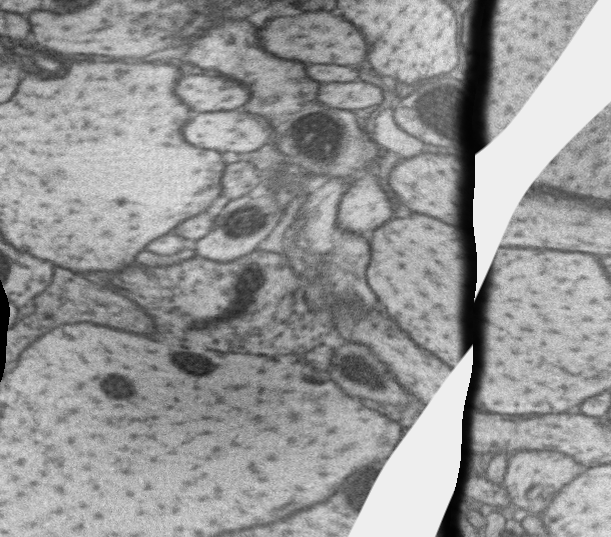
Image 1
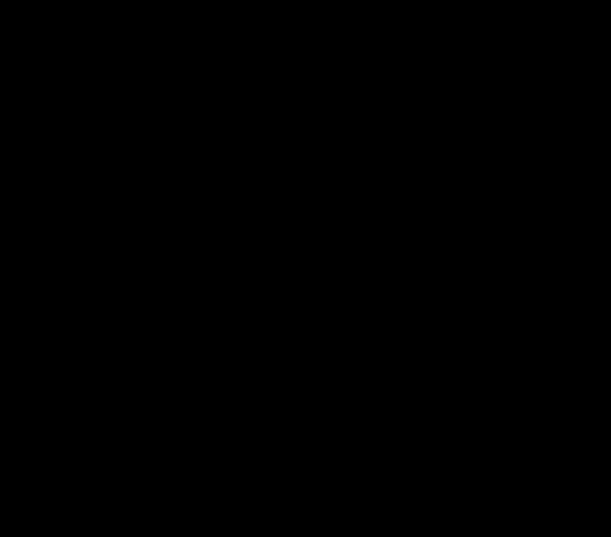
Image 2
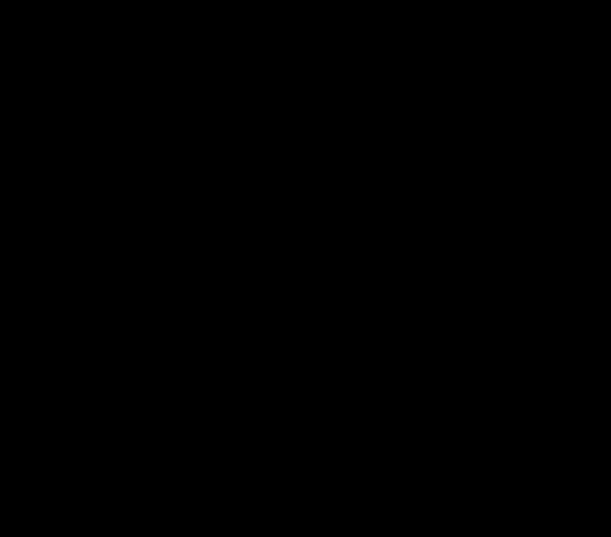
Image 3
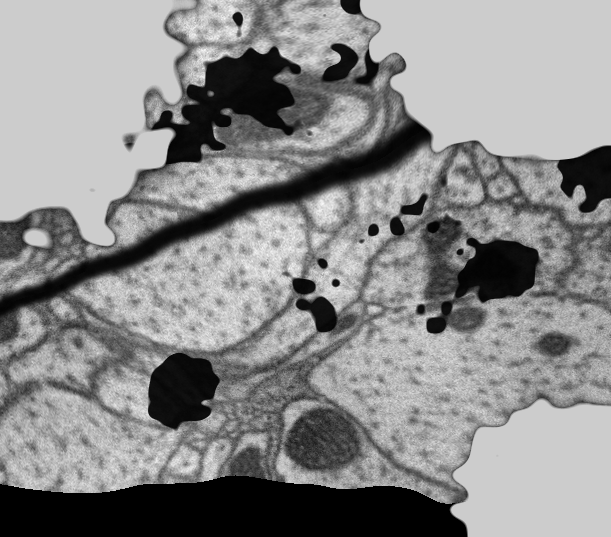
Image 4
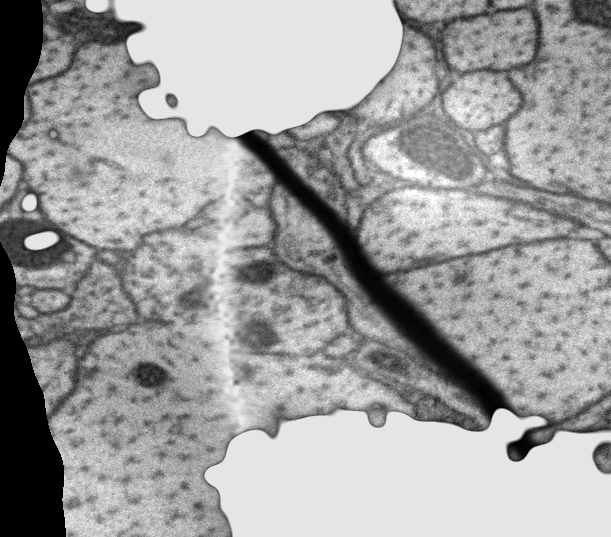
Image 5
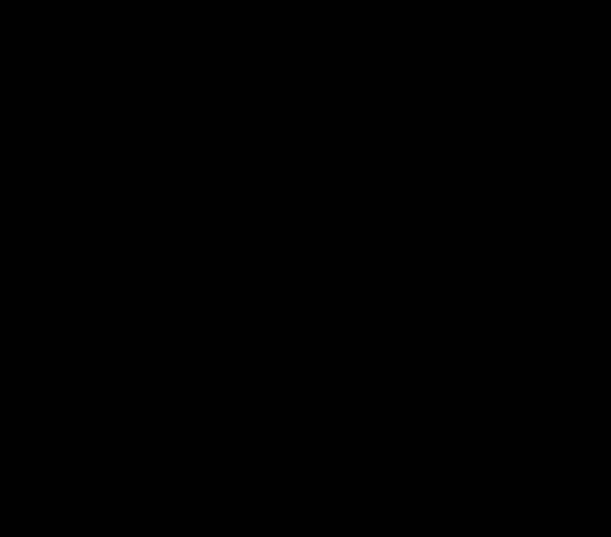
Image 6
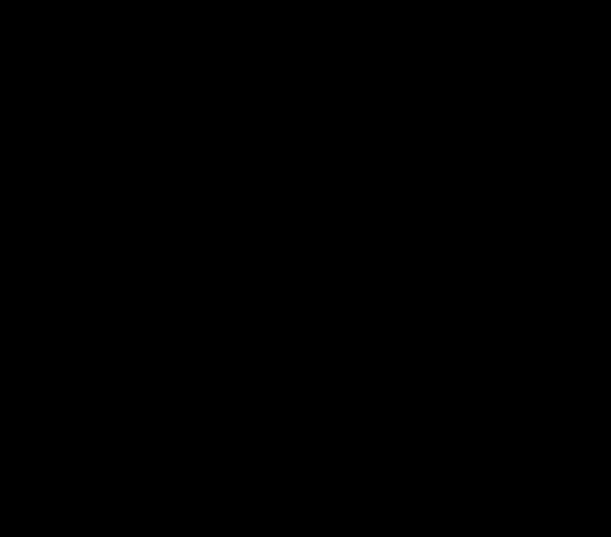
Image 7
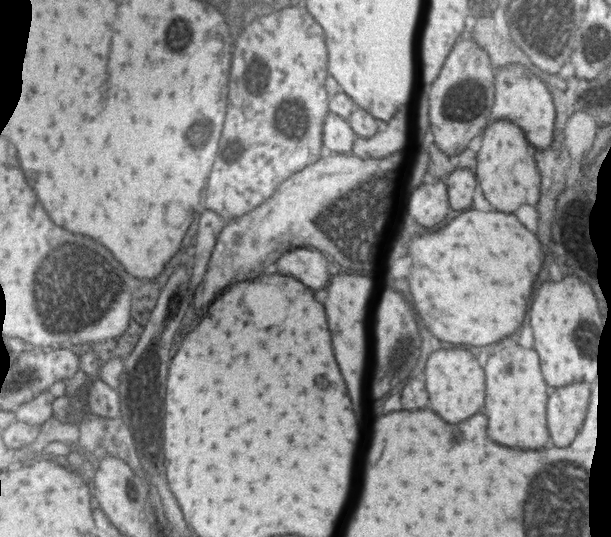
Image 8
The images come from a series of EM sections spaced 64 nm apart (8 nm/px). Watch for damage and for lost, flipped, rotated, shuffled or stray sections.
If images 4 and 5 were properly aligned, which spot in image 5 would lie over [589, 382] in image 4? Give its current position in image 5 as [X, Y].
[126, 415]

